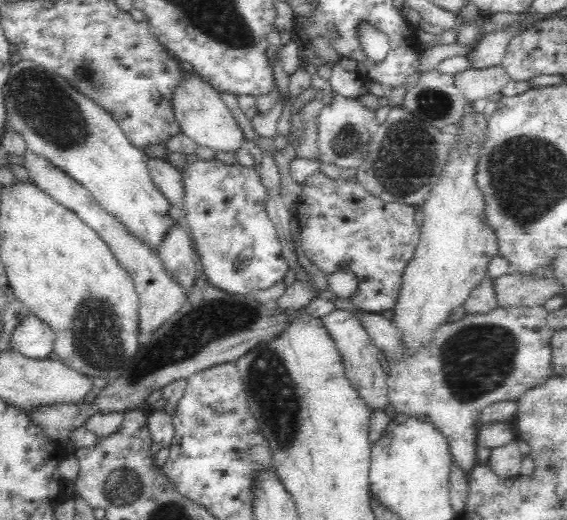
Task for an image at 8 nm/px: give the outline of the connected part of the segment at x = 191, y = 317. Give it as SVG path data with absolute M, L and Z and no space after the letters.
M197 257L195 261L199 275L191 291L187 293L187 301L156 329L149 342L139 345L121 375L107 381L103 389L96 390L91 397L83 398L80 402L43 404L26 409L29 419L36 423L53 443L65 442L67 445L70 433L84 425L93 413L126 412L135 408L143 408L146 412L149 408L145 405L145 399L170 381L187 379L202 369L233 362L249 353L259 343L271 342L288 329L291 316L287 310L282 310L277 305L261 304L253 294L230 295L217 289L201 272Z

